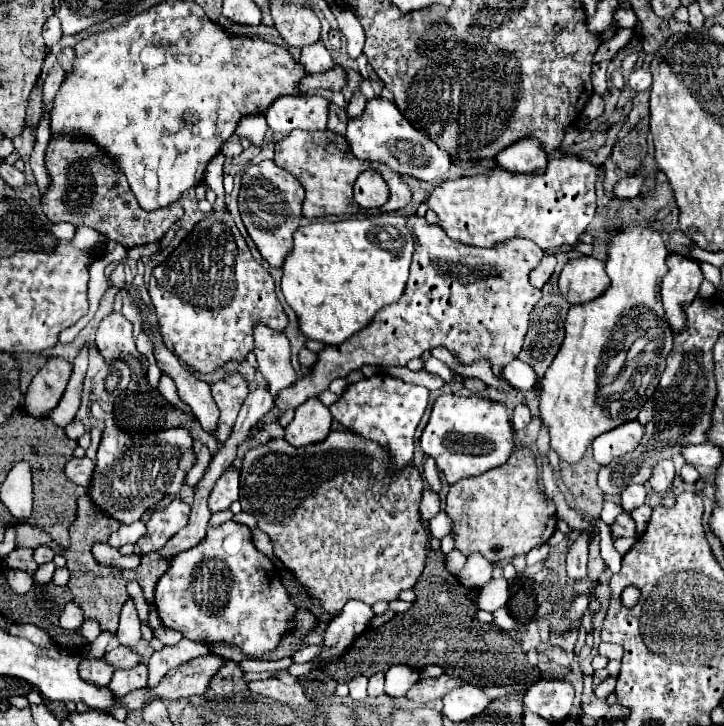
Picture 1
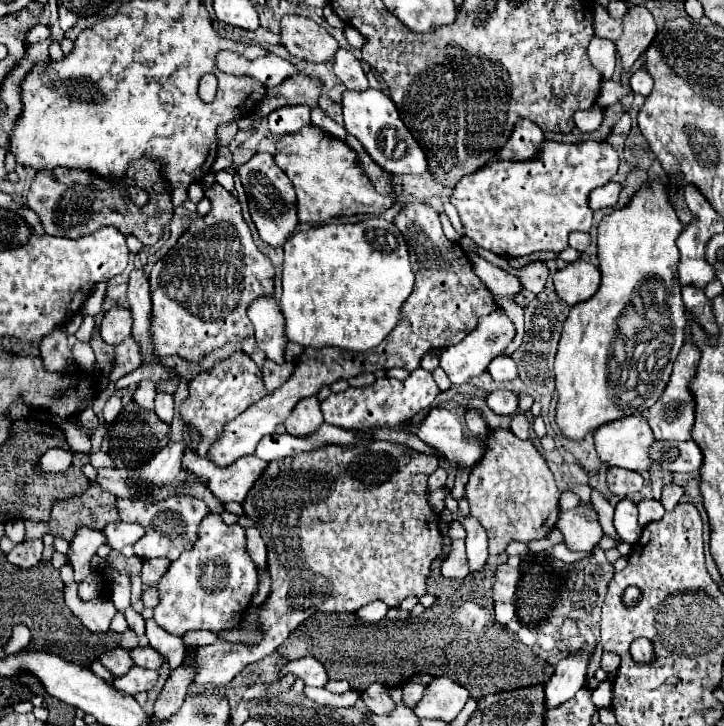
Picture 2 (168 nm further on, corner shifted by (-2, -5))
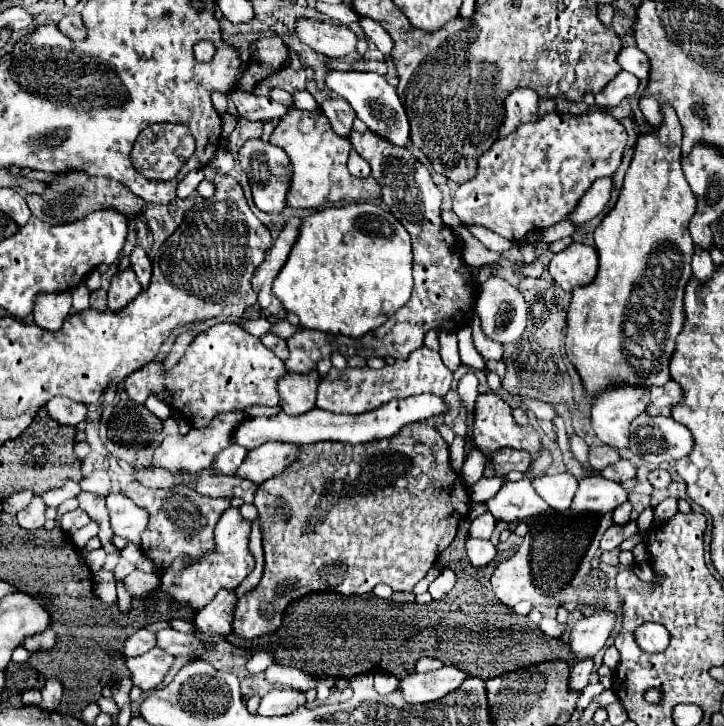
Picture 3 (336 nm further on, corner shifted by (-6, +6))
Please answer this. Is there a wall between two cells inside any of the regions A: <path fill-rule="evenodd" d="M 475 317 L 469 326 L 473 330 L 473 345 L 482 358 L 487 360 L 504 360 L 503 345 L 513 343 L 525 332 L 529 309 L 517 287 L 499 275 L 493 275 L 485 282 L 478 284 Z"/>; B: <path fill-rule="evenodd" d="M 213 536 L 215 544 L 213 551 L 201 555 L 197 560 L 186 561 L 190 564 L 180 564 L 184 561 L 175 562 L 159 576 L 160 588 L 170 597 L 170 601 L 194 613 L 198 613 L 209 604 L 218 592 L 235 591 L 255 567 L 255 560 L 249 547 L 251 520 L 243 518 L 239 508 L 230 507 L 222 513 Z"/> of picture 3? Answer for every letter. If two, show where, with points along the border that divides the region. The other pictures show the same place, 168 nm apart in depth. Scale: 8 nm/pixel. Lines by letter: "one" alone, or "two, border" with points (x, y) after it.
A: two, border (476, 315), (480, 331), (489, 339), (503, 344)
B: one

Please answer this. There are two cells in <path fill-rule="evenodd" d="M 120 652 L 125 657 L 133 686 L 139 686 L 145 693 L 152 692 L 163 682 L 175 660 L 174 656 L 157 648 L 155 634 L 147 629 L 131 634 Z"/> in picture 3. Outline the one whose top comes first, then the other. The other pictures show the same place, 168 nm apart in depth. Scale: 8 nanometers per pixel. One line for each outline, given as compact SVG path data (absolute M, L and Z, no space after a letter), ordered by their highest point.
M140 629L125 640L120 652L121 656L128 659L135 656L142 656L142 654L149 652L155 647L157 647L155 634L147 629Z
M155 647L142 656L125 659L125 663L133 686L139 686L142 691L148 693L163 682L174 660L174 656Z

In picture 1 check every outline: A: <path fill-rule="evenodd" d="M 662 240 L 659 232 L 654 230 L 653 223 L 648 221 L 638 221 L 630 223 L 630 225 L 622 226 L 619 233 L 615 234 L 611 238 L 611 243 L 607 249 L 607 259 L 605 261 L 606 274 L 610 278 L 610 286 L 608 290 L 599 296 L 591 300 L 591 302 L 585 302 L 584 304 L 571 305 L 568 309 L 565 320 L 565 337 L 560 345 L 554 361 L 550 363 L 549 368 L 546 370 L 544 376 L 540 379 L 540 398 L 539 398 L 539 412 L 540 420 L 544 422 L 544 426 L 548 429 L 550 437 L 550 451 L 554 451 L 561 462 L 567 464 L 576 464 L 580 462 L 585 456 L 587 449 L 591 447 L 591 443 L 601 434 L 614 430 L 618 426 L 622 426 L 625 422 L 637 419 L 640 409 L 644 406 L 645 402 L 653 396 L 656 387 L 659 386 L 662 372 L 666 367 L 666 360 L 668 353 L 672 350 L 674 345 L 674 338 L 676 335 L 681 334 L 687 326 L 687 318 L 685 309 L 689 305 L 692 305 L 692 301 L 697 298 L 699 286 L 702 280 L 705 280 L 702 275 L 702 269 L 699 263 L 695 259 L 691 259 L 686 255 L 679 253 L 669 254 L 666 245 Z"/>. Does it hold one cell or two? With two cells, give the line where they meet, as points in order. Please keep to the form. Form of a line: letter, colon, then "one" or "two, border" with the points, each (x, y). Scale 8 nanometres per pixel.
A: two, border (669, 254), (665, 259), (667, 271), (660, 279), (659, 295), (663, 318), (675, 336)

